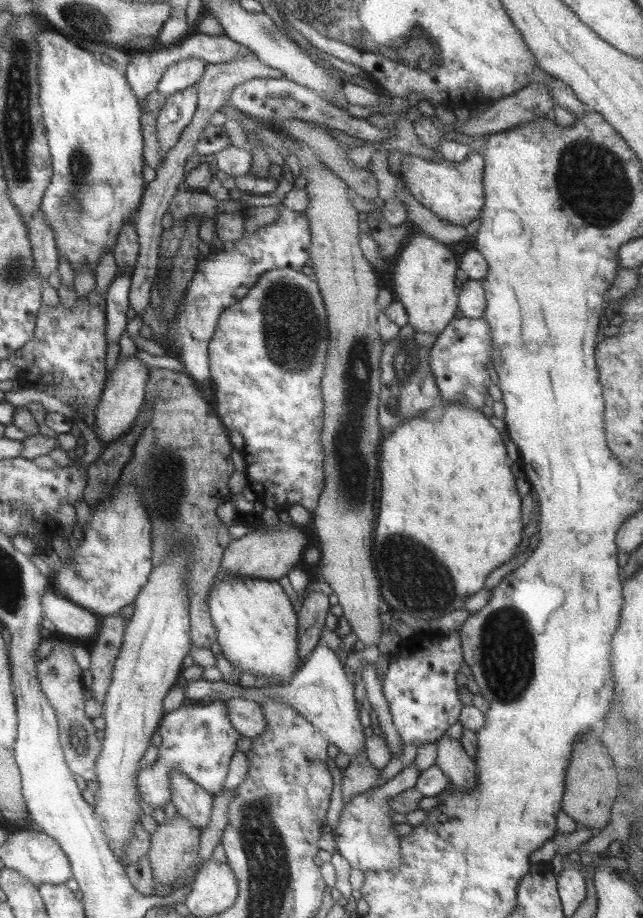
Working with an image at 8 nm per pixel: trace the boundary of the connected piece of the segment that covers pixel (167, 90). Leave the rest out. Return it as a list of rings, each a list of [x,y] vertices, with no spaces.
[[[187,59],[170,66],[158,83],[157,91],[172,97],[178,91],[200,82],[208,63],[202,59]]]

